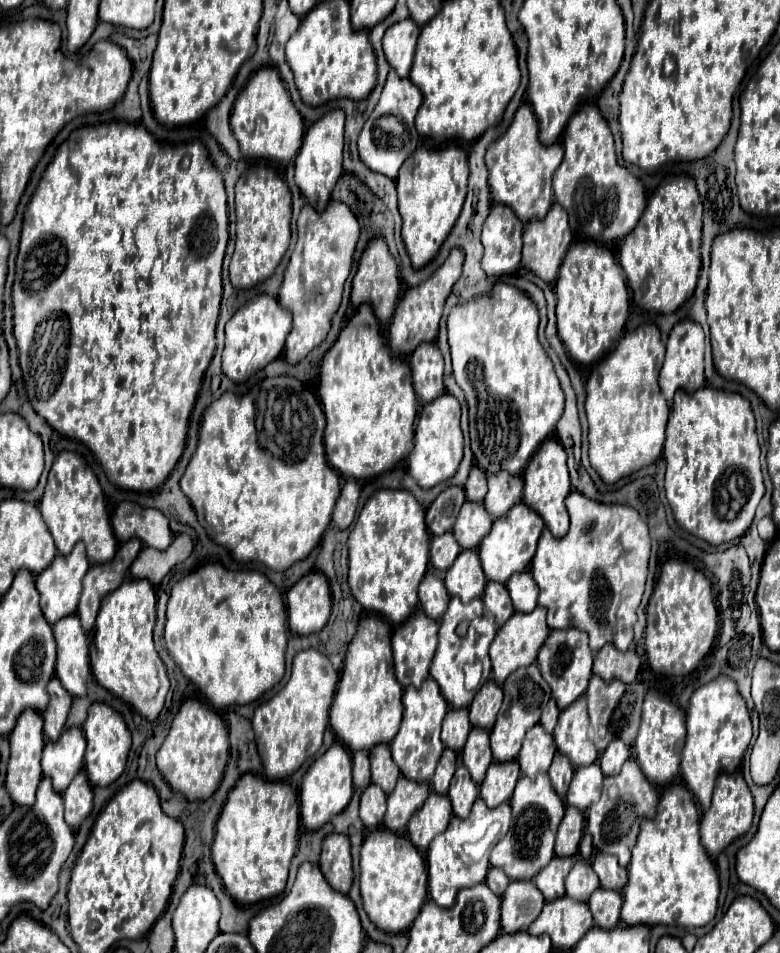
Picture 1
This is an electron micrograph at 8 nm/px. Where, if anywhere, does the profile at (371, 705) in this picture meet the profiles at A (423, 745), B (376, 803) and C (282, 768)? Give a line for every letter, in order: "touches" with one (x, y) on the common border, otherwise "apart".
A: touches (401, 718)
B: apart
C: touches (334, 697)

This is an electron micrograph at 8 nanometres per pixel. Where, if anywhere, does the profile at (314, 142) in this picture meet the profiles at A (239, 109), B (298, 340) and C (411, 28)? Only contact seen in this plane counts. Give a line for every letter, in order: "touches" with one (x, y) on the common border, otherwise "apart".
A: touches (301, 144)
B: touches (315, 208)
C: apart

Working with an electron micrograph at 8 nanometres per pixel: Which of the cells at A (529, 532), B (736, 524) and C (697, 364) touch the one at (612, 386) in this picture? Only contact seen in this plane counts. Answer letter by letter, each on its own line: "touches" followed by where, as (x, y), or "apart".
A: apart
B: touches (665, 431)
C: touches (658, 375)

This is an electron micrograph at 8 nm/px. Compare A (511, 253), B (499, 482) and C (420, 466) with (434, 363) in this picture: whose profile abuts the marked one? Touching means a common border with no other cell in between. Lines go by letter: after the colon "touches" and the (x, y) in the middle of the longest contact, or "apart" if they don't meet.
A: apart
B: apart
C: touches (432, 399)

